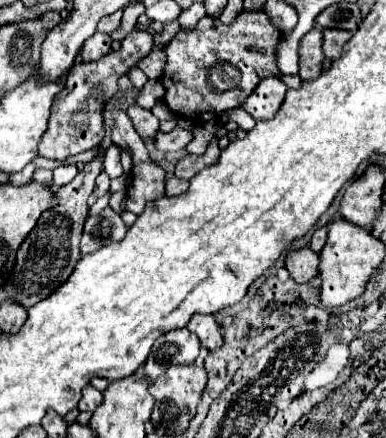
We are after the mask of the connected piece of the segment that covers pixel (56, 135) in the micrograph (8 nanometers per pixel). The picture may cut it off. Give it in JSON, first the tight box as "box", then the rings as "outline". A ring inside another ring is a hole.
{"box":[39,29,155,159],"outline":[[[135,29],[123,39],[119,51],[111,51],[103,59],[91,63],[75,63],[65,77],[65,89],[53,99],[49,129],[39,143],[39,155],[47,159],[65,159],[69,155],[95,149],[105,135],[101,117],[103,103],[117,95],[117,79],[121,75],[127,75],[129,69],[135,67],[137,61],[141,61],[153,49],[153,45],[155,41],[149,31]]]}

